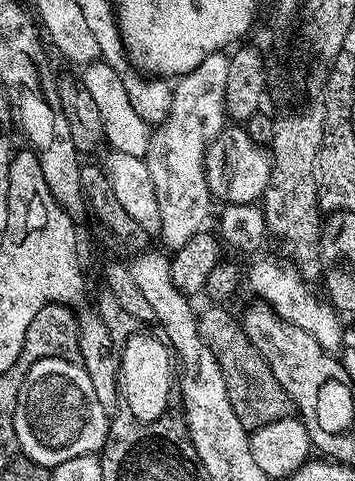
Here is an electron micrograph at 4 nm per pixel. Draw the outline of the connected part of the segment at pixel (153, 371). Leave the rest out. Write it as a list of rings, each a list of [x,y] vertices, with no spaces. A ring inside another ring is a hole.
[[[132,334],[120,348],[120,400],[127,408],[125,411],[138,422],[153,422],[170,405],[168,398],[170,388],[174,386],[174,360],[167,343],[157,338],[148,334]]]

